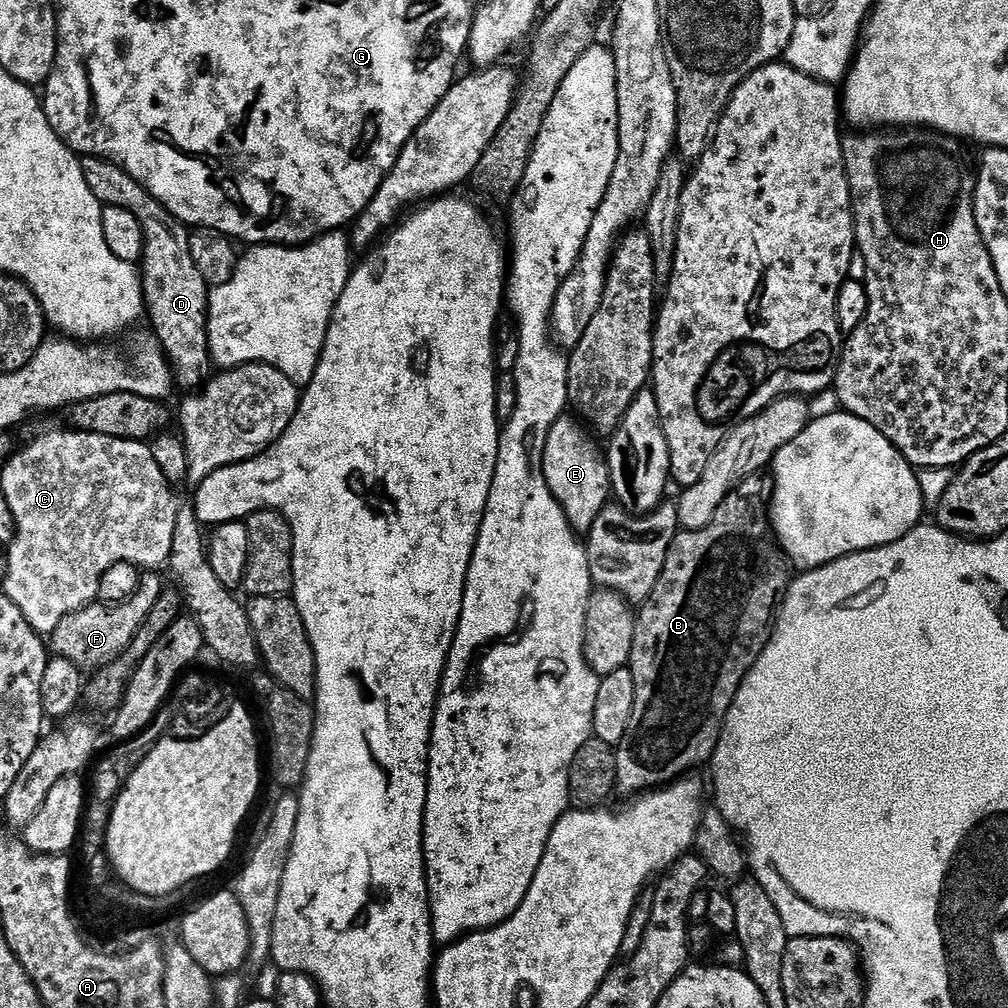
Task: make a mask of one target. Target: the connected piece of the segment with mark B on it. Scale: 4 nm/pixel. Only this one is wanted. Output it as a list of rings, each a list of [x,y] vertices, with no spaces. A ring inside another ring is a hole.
[[[729,494],[708,525],[702,526],[701,529],[677,532],[668,551],[662,574],[658,578],[654,590],[649,594],[647,600],[643,601],[642,607],[639,609],[636,637],[630,661],[630,667],[634,674],[634,690],[636,691],[634,694],[634,714],[630,718],[627,740],[616,748],[616,787],[621,793],[624,791],[632,792],[628,794],[643,794],[665,787],[673,780],[687,777],[691,773],[688,772],[691,768],[696,768],[699,764],[706,763],[707,760],[709,763],[715,757],[716,747],[724,729],[724,719],[727,718],[730,706],[738,694],[740,683],[746,678],[749,670],[756,665],[756,659],[762,655],[764,647],[768,644],[768,638],[772,635],[774,617],[777,615],[782,597],[788,591],[794,568],[788,558],[776,560],[776,556],[783,554],[784,550],[776,538],[776,529],[772,525],[769,509],[767,507],[759,508],[758,505],[752,504],[750,497],[738,495]]]

